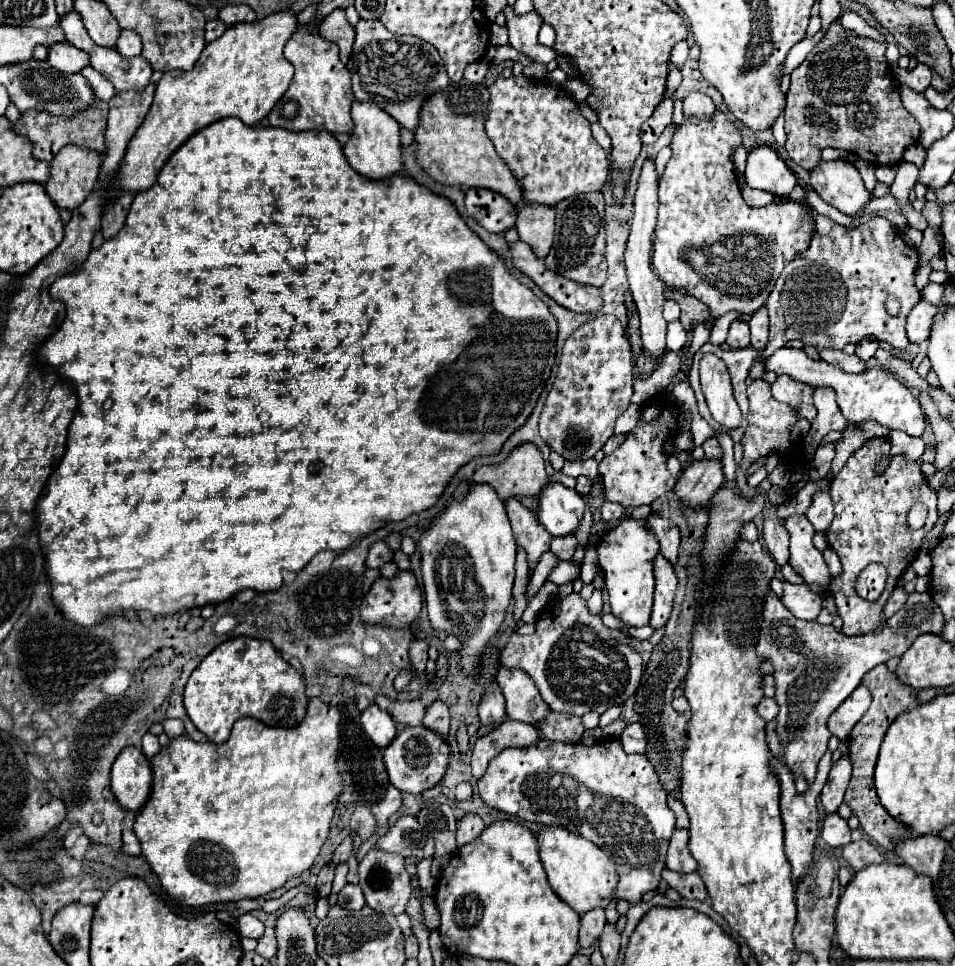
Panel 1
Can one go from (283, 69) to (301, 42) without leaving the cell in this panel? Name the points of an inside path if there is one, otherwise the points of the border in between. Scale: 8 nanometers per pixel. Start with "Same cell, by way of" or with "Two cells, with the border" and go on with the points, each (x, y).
Two cells, with the border (273, 108), (288, 90), (295, 73), (294, 64), (284, 57), (283, 50), (286, 43), (299, 29), (299, 26)

